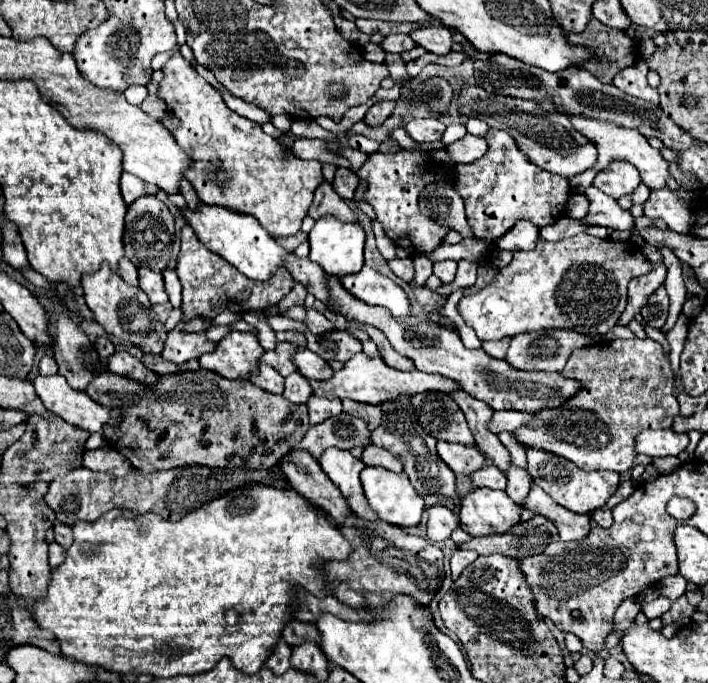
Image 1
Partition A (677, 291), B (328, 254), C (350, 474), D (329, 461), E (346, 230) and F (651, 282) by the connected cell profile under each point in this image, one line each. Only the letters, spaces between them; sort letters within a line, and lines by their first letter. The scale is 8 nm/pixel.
A
B E
C D
F

